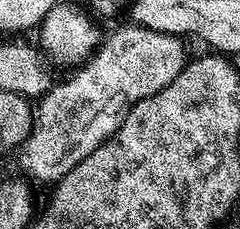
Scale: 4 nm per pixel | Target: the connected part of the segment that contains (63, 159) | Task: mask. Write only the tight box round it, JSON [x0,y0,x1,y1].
[18,25,186,185]

